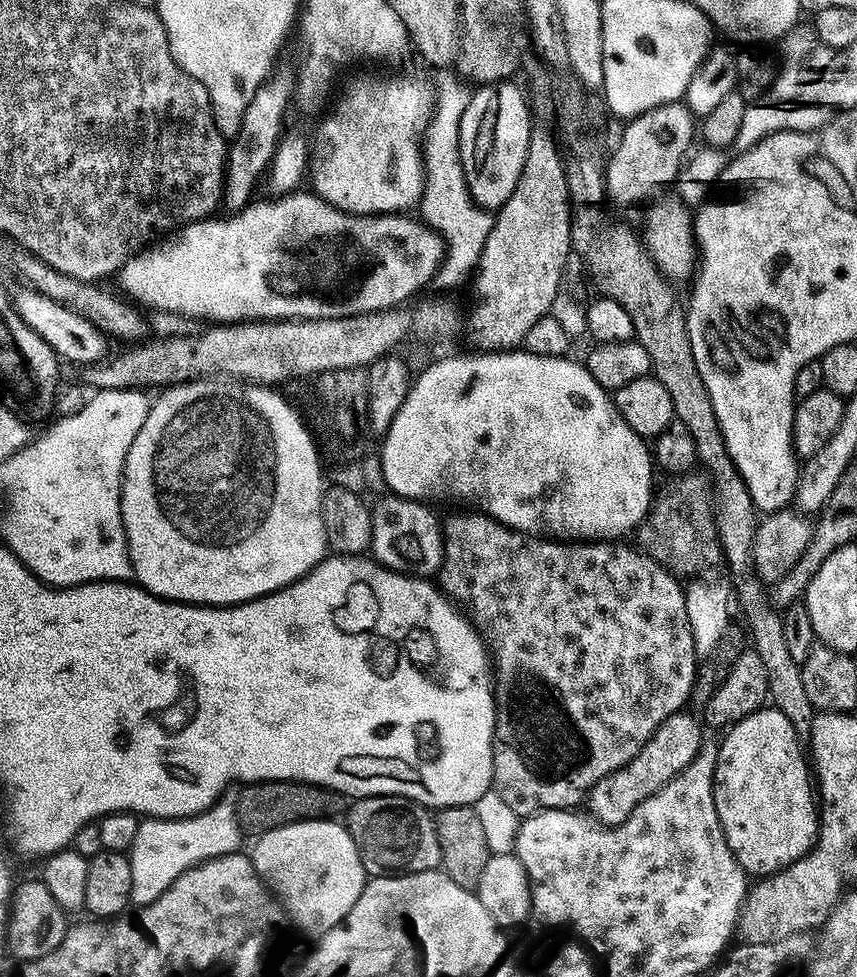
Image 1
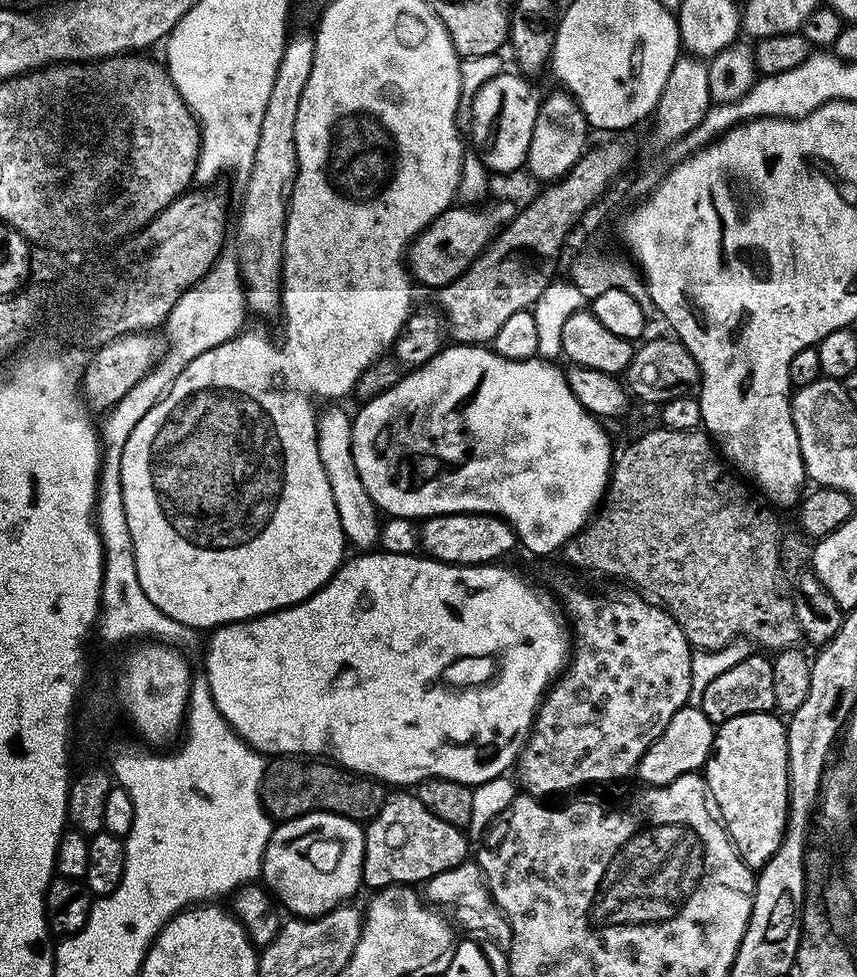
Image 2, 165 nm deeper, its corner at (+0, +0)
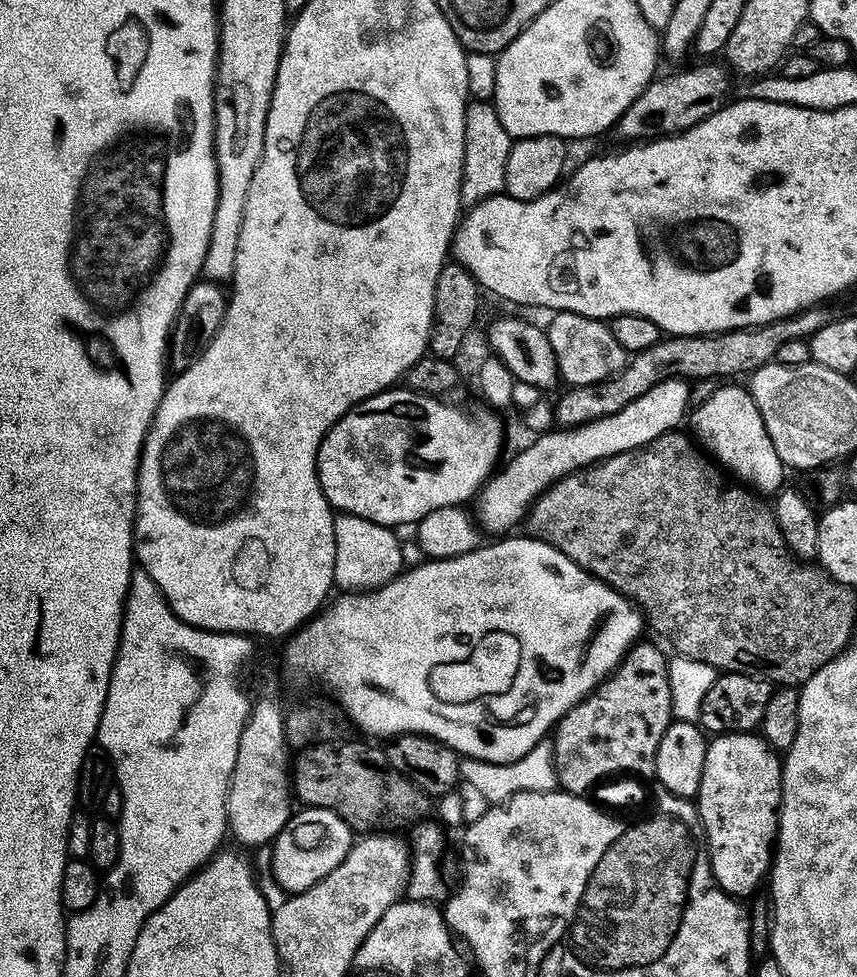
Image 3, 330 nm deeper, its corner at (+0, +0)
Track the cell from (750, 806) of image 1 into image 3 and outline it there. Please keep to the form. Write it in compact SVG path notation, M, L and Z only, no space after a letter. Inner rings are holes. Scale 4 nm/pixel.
M725 732L708 740L702 782L694 803L704 824L712 877L727 896L757 895L754 881L732 880L732 868L740 872L760 872L763 868L765 871L774 859L781 779L781 757L763 736L751 732Z

